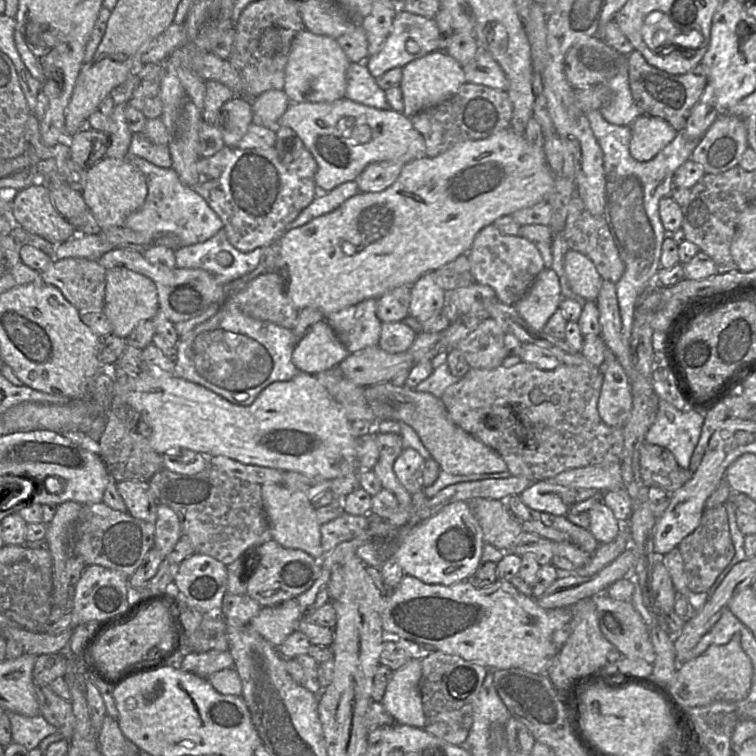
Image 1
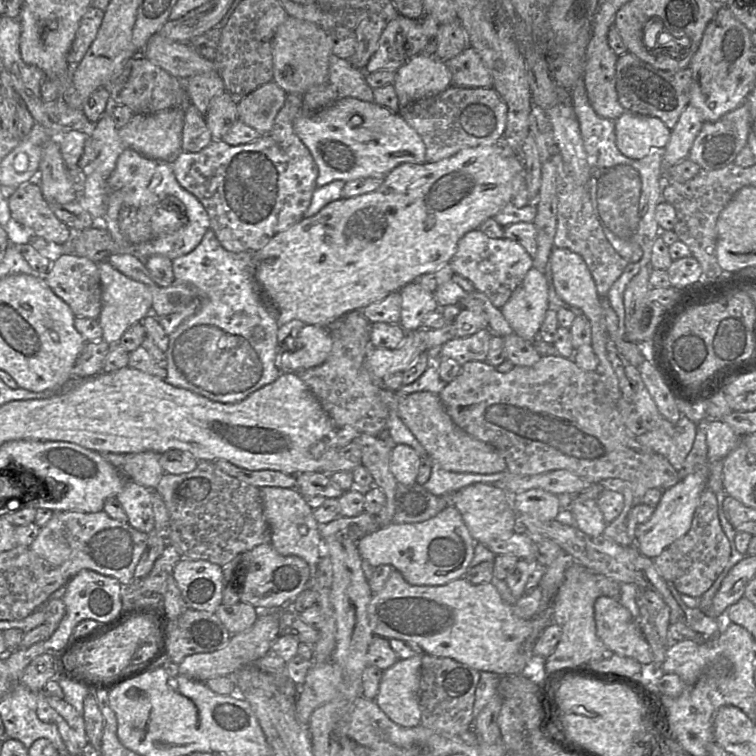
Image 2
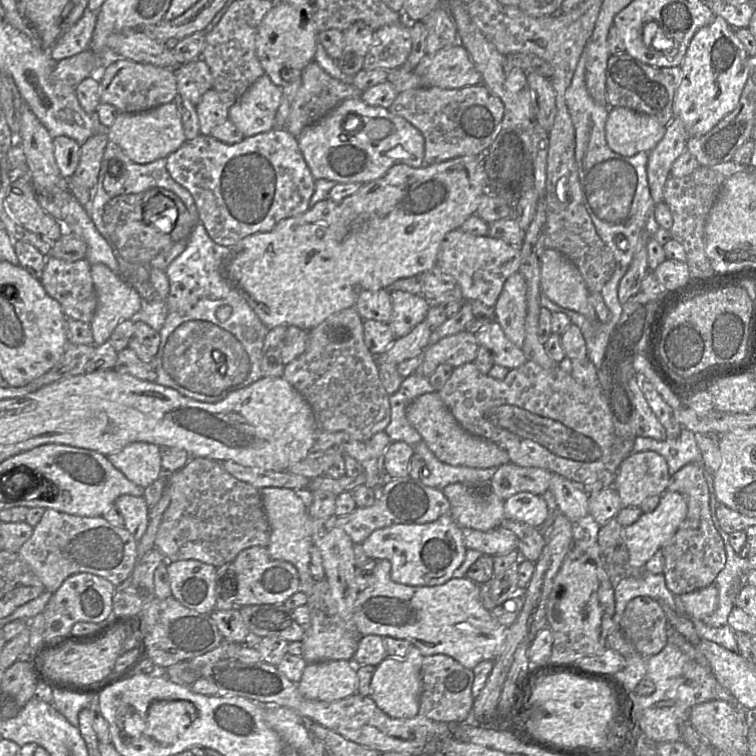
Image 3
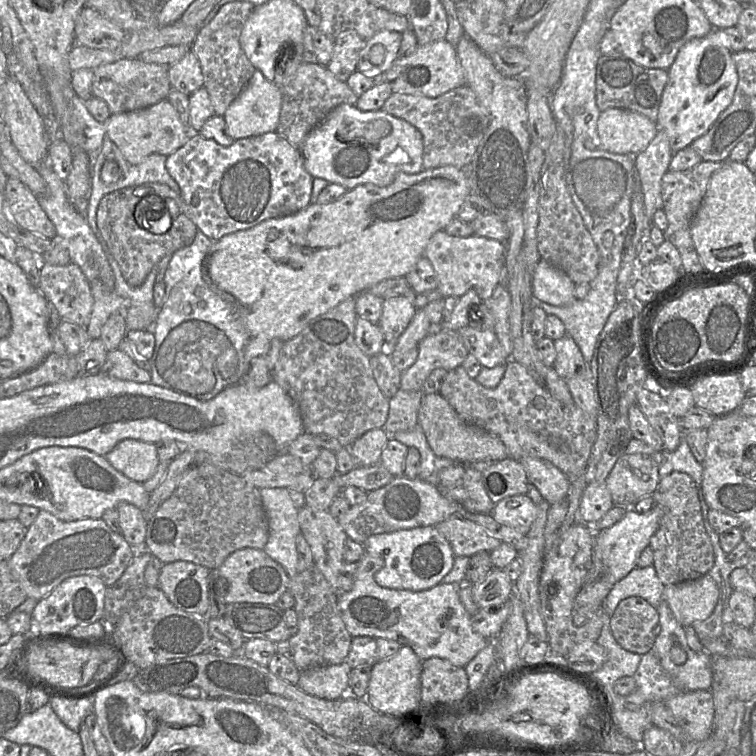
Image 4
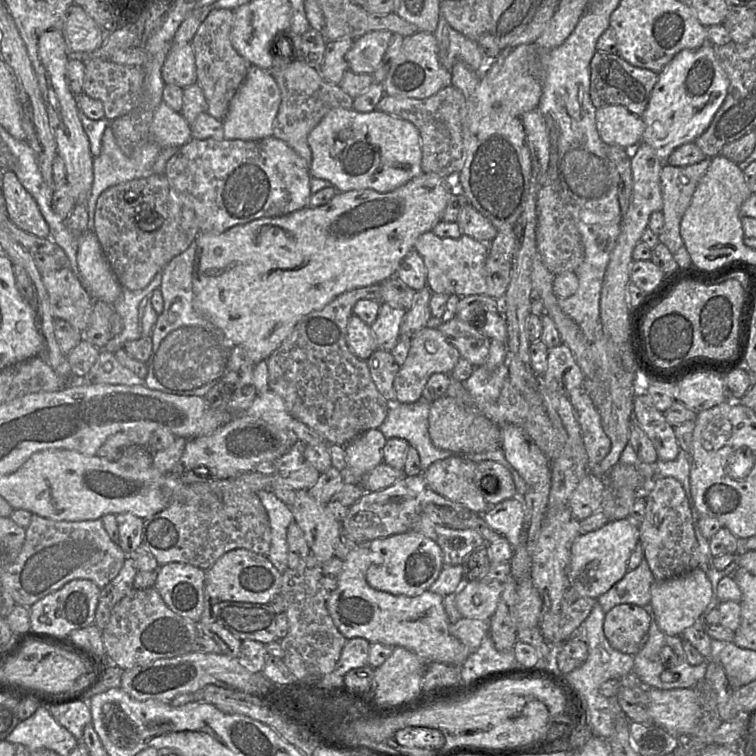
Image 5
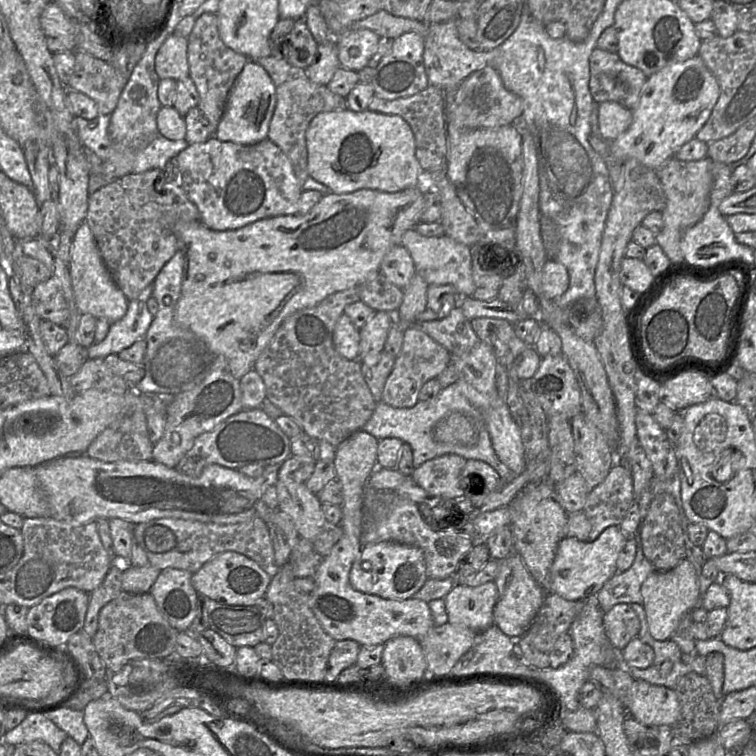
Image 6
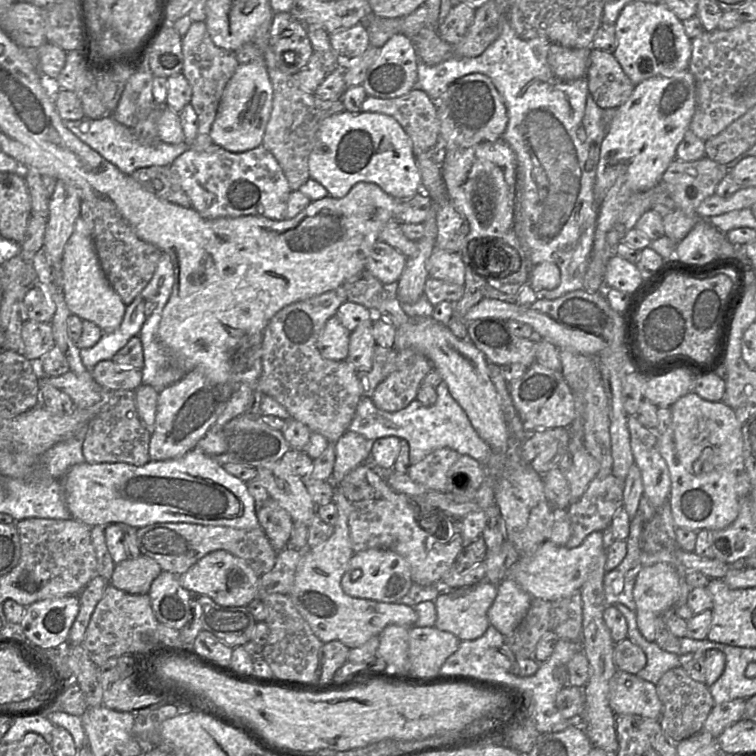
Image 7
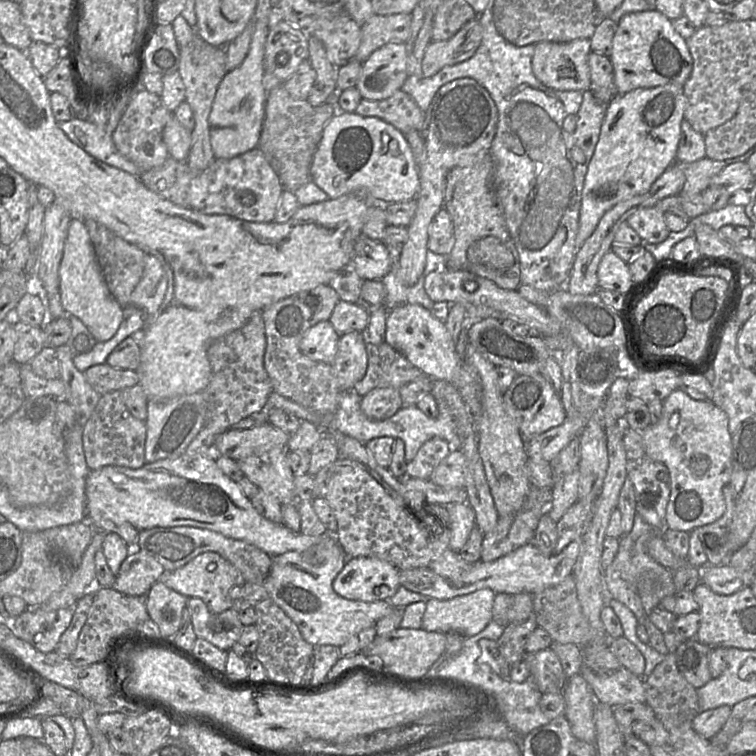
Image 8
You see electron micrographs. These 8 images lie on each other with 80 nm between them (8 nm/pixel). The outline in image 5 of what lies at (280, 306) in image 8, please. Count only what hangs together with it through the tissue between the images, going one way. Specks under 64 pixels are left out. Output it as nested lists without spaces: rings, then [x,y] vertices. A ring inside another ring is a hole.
[[[380,284],[344,292],[322,309],[304,315],[290,335],[265,359],[269,390],[283,399],[291,416],[320,434],[329,444],[340,446],[369,429],[378,429],[388,412],[388,401],[377,390],[366,361],[356,357],[347,344],[348,320],[353,315],[353,306],[361,299],[380,301]]]

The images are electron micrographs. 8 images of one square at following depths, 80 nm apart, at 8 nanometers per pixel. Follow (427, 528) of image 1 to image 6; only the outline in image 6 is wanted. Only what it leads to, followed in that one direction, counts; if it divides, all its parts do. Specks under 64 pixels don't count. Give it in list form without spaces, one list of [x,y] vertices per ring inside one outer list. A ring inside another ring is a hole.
[[[379,542],[363,546],[349,574],[349,582],[356,591],[400,601],[413,598],[428,579],[423,551],[416,546],[396,542]]]

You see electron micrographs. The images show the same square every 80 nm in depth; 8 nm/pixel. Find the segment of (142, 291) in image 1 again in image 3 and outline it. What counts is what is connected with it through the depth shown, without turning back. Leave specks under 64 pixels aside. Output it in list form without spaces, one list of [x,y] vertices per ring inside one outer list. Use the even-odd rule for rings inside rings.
[[[104,264],[93,265],[91,276],[97,296],[97,308],[90,327],[94,345],[101,345],[109,341],[111,334],[121,321],[131,320],[140,310],[143,299],[134,287]]]

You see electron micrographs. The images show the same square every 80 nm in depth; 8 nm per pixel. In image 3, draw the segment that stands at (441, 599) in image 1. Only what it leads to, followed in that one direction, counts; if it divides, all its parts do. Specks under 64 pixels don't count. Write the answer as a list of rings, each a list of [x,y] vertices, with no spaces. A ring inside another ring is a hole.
[[[381,559],[376,560],[375,566],[372,570],[372,583],[369,587],[363,591],[359,592],[357,600],[354,606],[354,625],[360,636],[376,635],[382,638],[391,637],[394,639],[402,639],[411,642],[412,645],[417,647],[423,657],[432,656],[437,654],[444,654],[450,656],[462,666],[468,669],[473,669],[480,662],[484,660],[494,660],[495,657],[500,653],[502,644],[504,642],[505,634],[508,627],[501,625],[495,618],[492,616],[491,612],[487,610],[481,601],[481,585],[477,584],[467,578],[452,578],[446,583],[438,586],[406,586],[403,584],[395,583],[391,580],[390,577],[391,564],[388,560]]]

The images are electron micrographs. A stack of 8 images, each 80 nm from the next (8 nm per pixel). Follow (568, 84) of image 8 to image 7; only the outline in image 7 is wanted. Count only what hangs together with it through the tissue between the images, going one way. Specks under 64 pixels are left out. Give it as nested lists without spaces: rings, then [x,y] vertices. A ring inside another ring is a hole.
[[[552,43],[547,54],[547,62],[553,74],[565,81],[587,77],[589,48],[568,48]]]

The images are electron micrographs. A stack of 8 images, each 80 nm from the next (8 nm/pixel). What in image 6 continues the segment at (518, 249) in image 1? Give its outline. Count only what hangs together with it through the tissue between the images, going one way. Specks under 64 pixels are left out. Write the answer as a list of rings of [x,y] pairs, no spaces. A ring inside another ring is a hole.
[[[414,229],[407,230],[402,236],[401,243],[410,253],[416,268],[428,285],[451,285],[460,297],[470,297],[476,291],[472,275],[472,257],[470,246],[458,243],[444,236],[425,237]]]

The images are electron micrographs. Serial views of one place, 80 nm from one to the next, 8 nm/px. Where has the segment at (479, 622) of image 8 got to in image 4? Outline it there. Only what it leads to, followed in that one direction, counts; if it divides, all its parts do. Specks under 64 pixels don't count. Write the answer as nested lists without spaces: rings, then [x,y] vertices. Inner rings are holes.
[[[494,569],[485,580],[472,584],[473,601],[487,612],[499,609],[513,593],[514,583],[503,569]]]

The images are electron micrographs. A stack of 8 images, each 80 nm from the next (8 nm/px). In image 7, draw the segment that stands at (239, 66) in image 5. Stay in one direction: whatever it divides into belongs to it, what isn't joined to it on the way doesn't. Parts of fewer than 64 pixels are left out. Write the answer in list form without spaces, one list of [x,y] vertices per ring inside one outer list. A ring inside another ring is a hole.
[[[204,21],[193,22],[182,38],[183,68],[182,75],[192,89],[190,104],[198,119],[198,130],[193,144],[190,146],[198,151],[207,149],[213,144],[211,128],[216,117],[224,88],[239,66],[234,51],[216,46],[207,30]]]

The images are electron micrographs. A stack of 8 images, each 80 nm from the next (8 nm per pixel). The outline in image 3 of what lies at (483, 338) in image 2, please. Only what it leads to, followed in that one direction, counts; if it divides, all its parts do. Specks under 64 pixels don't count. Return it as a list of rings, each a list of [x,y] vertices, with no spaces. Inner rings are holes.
[[[465,330],[441,338],[434,344],[429,344],[422,354],[422,362],[417,368],[415,374],[429,377],[440,364],[449,364],[453,368],[462,366],[463,364],[473,362],[479,350],[479,344],[474,334]]]

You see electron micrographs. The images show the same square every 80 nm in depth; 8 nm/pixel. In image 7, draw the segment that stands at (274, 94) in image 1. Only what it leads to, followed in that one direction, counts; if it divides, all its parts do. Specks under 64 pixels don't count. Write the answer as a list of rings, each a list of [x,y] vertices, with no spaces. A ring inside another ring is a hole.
[[[265,60],[240,64],[226,84],[211,128],[214,144],[230,152],[244,152],[262,144],[270,118],[273,88]]]

